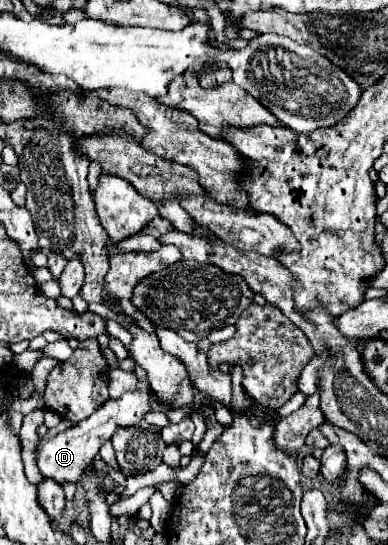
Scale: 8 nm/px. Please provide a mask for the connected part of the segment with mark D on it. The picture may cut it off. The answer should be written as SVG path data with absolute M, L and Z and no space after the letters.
M130 391L124 393L120 399L110 399L106 401L100 409L96 409L88 419L76 423L74 427L58 433L56 437L42 441L36 447L36 461L38 469L44 477L52 477L54 481L78 481L82 471L90 465L90 461L98 455L98 449L114 435L118 427L130 427L138 425L142 417L146 415L148 407L148 395L144 391Z

